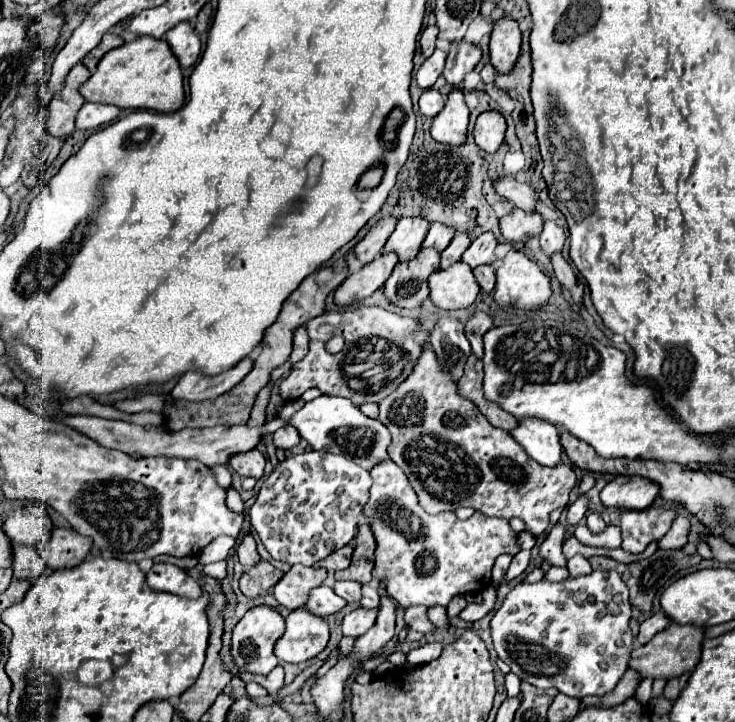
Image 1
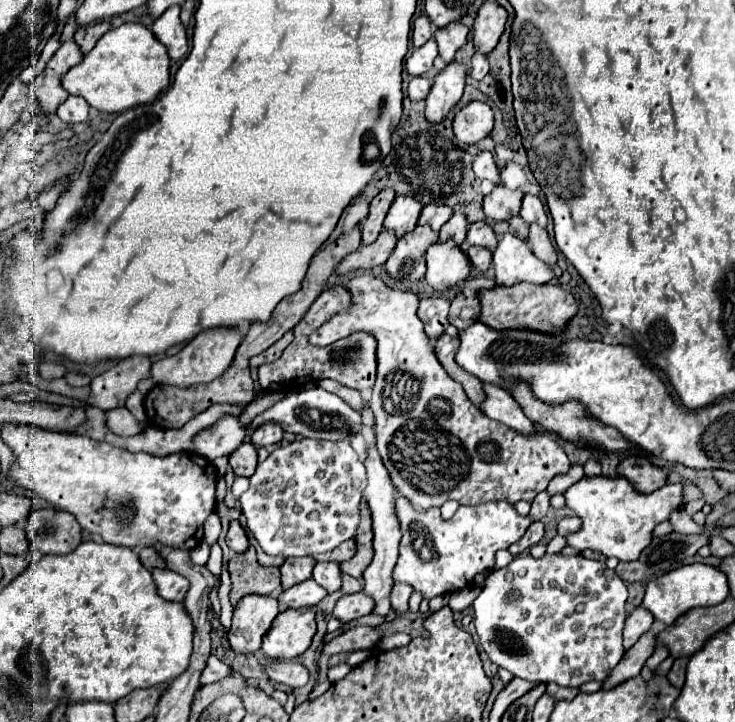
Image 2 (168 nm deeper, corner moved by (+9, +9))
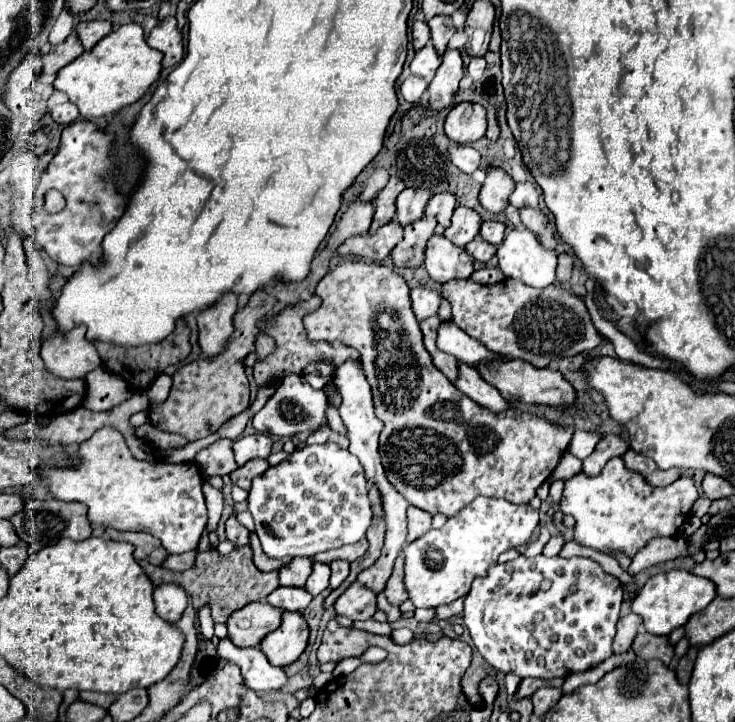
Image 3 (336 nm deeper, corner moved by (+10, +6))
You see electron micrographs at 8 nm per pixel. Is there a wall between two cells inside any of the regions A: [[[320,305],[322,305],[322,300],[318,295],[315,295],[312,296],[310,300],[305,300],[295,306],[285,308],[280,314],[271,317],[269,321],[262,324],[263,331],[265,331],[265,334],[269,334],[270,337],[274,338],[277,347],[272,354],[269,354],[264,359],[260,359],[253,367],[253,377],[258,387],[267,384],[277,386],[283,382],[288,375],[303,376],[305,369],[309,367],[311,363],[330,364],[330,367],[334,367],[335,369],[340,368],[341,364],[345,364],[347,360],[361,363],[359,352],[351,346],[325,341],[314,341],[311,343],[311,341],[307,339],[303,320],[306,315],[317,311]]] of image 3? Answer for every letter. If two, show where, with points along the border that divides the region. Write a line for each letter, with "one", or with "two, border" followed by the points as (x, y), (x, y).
A: one

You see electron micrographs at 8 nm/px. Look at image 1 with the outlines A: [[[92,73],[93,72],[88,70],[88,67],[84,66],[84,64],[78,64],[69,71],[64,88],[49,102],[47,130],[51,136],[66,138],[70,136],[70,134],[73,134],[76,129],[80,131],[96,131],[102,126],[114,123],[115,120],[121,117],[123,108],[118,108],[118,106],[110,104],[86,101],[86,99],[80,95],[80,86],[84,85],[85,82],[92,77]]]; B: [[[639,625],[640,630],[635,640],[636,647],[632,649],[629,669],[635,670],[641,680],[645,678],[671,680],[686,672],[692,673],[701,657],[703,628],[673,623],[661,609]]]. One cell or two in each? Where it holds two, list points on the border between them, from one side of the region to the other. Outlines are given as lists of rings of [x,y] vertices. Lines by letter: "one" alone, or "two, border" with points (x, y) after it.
A: two, border (87, 101), (75, 115), (75, 126), (77, 128)
B: two, border (672, 622), (645, 643), (636, 645)

